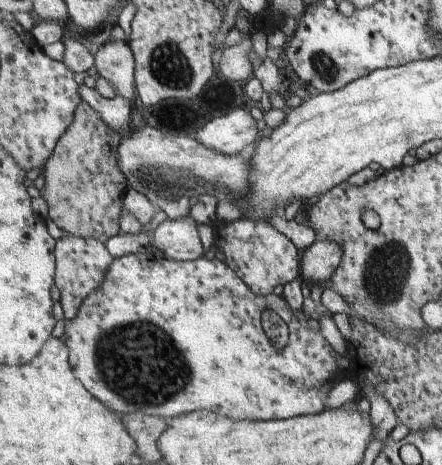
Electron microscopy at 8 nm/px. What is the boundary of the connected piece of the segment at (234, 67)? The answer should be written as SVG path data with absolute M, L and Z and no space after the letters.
M252 32L243 34L234 46L223 47L220 70L227 80L247 83L254 77L254 64L250 57L253 49L251 35Z

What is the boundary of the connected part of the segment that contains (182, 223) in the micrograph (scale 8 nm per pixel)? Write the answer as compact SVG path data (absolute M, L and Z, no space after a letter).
M189 216L165 219L153 233L153 245L177 261L195 261L205 255L197 224Z

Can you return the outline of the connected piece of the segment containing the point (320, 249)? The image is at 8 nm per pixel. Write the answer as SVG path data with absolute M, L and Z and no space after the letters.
M316 241L302 252L301 278L308 285L317 282L329 285L344 258L344 249L334 241Z

